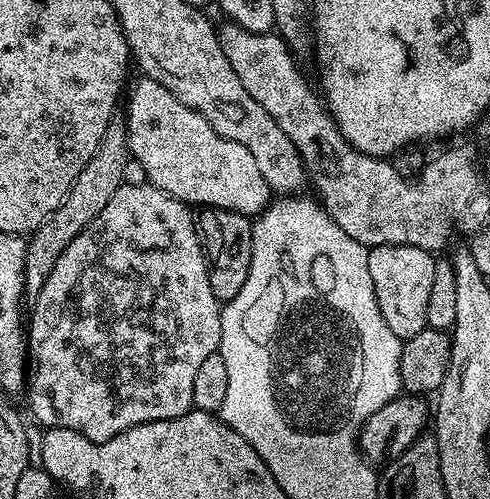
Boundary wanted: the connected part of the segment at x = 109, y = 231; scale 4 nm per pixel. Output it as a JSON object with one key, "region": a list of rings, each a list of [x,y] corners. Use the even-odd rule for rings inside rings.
{"region":[[[124,184],[115,192],[112,200],[104,204],[104,212],[100,212],[100,216],[96,216],[96,220],[92,220],[92,224],[88,224],[88,228],[84,228],[84,232],[80,232],[80,236],[76,236],[64,252],[60,252],[60,260],[56,260],[48,280],[44,280],[44,288],[40,288],[38,295],[32,299],[32,306],[34,311],[28,314],[28,358],[32,363],[28,395],[30,410],[39,422],[35,423],[42,428],[71,430],[93,442],[107,442],[145,422],[184,416],[194,405],[192,383],[196,380],[196,372],[208,356],[219,353],[218,345],[222,339],[222,306],[212,292],[212,284],[208,284],[206,253],[202,251],[202,242],[198,238],[195,215],[187,203],[149,184]]]}

